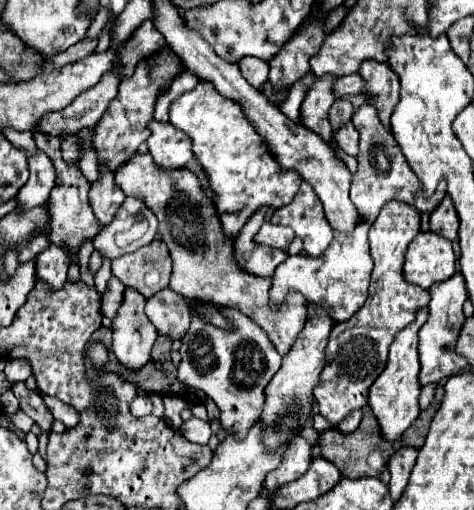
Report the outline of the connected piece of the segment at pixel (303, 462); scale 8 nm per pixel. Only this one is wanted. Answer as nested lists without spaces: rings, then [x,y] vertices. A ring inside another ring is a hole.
[[[297,437],[297,439],[289,445],[289,451],[285,453],[283,465],[281,465],[279,469],[267,473],[263,487],[265,487],[267,491],[275,491],[275,489],[279,489],[281,485],[291,483],[291,481],[295,481],[297,477],[301,477],[301,475],[307,471],[309,463],[311,463],[311,453],[313,453],[311,445],[309,445],[303,437]]]

